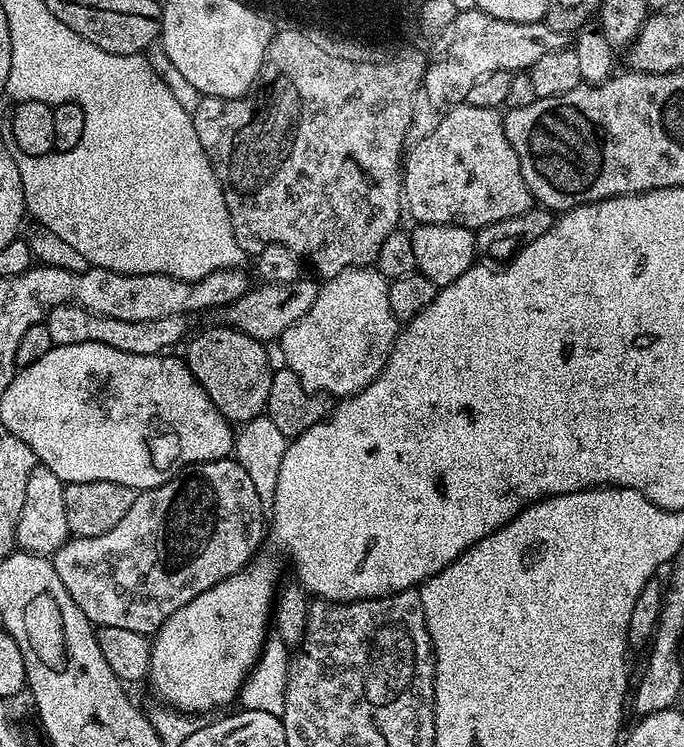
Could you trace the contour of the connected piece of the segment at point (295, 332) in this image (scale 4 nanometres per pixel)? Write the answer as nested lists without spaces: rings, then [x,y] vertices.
[[[372,266],[347,268],[342,274],[327,277],[319,285],[314,306],[310,306],[304,317],[290,326],[290,330],[280,335],[278,347],[284,355],[283,363],[298,374],[298,382],[302,382],[307,392],[327,394],[332,398],[353,396],[380,377],[398,335],[398,321],[390,310],[388,285],[384,275]]]

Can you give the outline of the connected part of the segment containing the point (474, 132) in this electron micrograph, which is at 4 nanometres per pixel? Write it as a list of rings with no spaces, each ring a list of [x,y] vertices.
[[[466,102],[452,108],[450,114],[438,122],[438,130],[434,130],[434,134],[426,134],[426,138],[415,141],[407,149],[402,171],[402,204],[416,224],[457,224],[463,228],[479,230],[499,220],[514,218],[534,204],[520,173],[518,154],[514,154],[514,146],[510,146],[510,138],[506,138],[504,117],[495,108],[470,106]]]

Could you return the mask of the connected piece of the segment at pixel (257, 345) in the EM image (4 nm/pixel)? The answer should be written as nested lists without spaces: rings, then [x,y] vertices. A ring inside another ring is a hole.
[[[231,326],[208,328],[187,341],[188,369],[198,378],[202,390],[218,406],[218,410],[233,425],[241,426],[265,415],[270,398],[270,382],[274,364],[268,361],[263,343]],[[192,340],[192,341],[191,341]]]

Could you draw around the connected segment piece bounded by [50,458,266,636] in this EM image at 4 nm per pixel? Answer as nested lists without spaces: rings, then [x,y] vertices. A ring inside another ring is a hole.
[[[225,458],[193,464],[162,486],[143,489],[114,530],[94,538],[72,536],[50,559],[54,570],[58,570],[58,578],[62,578],[62,586],[66,586],[78,610],[86,614],[93,626],[118,626],[148,636],[156,633],[174,610],[182,610],[186,602],[198,598],[210,586],[218,586],[218,582],[241,572],[259,553],[256,551],[263,540],[266,509],[243,466],[235,458]]]

